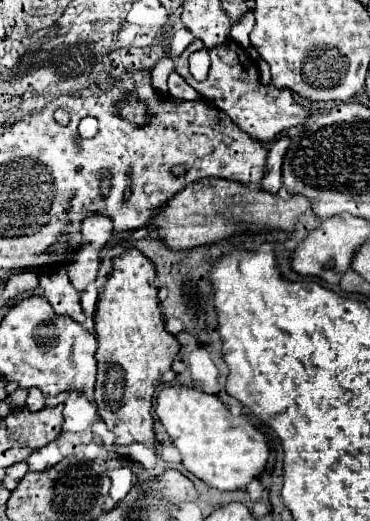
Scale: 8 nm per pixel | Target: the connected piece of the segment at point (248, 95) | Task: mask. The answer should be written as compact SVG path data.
M196 39L192 41L186 51L176 59L176 71L178 75L182 75L186 79L186 83L190 87L194 87L206 101L214 103L220 111L228 113L230 119L242 129L246 131L250 137L258 139L258 141L272 141L278 133L298 125L298 123L304 123L312 113L306 111L302 105L298 105L294 99L292 99L292 93L288 89L276 89L274 85L262 85L260 83L260 75L258 75L258 65L256 61L252 61L246 53L246 49L236 43L236 41L224 41L222 45L218 47L212 47L208 49L208 55L212 59L212 65L210 65L210 73L208 73L208 79L206 81L196 81L190 71L188 71L188 57L190 53L198 51L198 49L204 49L202 41Z

